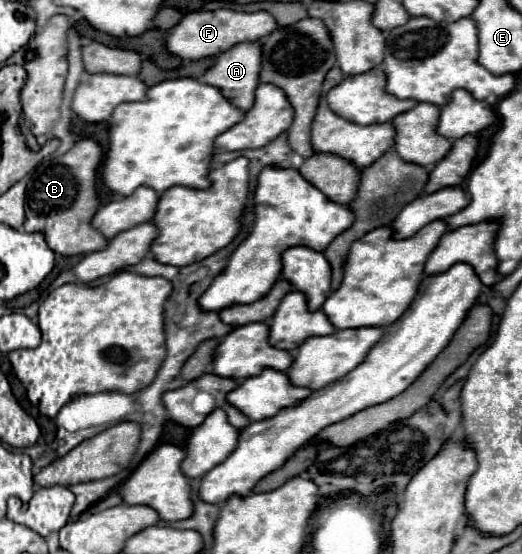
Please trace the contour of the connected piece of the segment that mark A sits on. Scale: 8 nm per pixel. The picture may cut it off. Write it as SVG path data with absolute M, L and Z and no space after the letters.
M240 43L224 51L204 73L202 81L220 93L240 111L254 105L254 91L260 75L260 43Z

